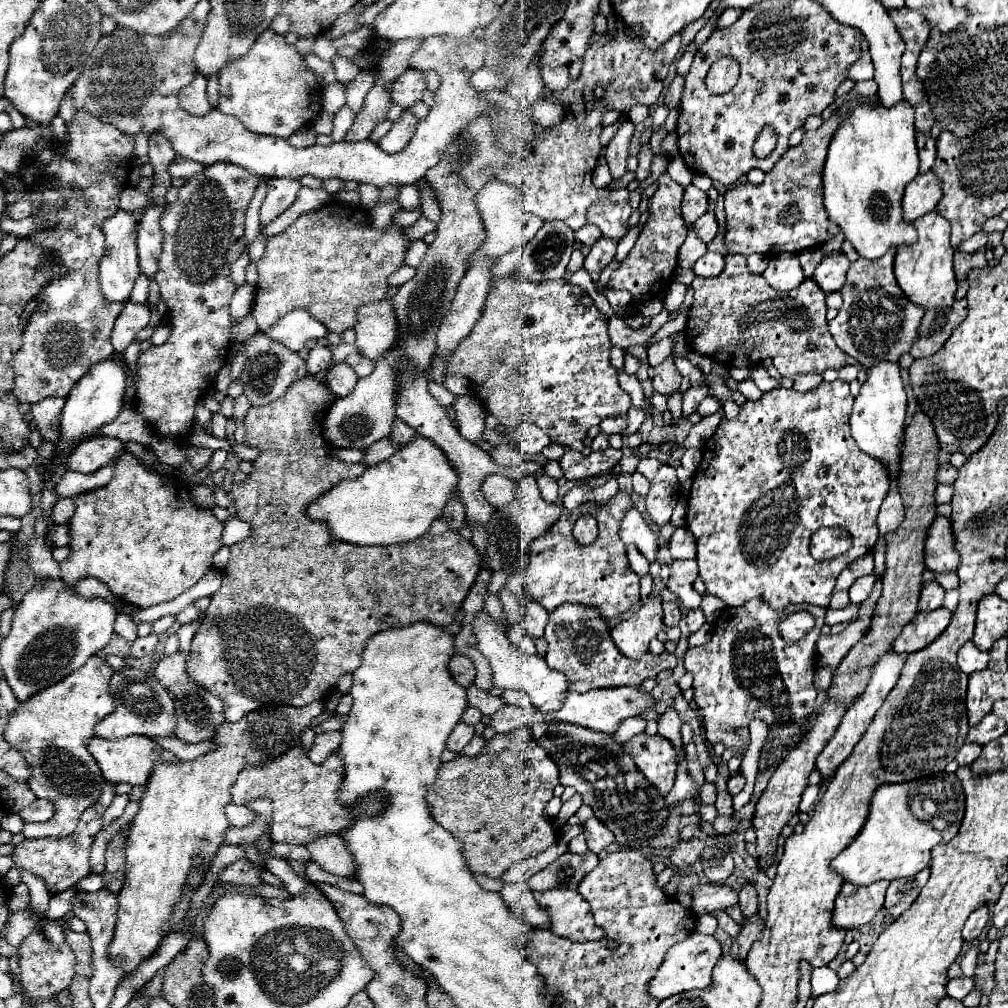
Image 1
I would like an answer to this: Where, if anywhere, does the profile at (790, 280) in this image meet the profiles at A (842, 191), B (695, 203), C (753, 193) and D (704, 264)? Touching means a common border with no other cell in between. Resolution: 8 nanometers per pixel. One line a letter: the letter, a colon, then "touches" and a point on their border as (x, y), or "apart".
A: apart
B: apart
C: touches (783, 252)
D: apart

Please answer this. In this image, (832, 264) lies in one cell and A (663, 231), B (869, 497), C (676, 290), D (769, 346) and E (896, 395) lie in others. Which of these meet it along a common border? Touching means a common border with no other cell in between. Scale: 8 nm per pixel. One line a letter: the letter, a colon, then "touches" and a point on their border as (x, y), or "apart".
A: apart
B: apart
C: apart
D: touches (818, 286)
E: apart

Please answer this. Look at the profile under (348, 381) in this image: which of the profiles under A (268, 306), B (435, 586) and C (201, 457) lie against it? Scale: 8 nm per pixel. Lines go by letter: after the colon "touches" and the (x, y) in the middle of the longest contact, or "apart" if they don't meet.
A: apart
B: touches (330, 389)
C: apart

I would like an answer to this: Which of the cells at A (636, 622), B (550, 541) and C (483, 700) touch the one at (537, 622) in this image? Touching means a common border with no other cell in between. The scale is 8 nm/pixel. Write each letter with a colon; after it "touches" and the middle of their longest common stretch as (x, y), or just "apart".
A: apart
B: touches (538, 602)
C: apart

